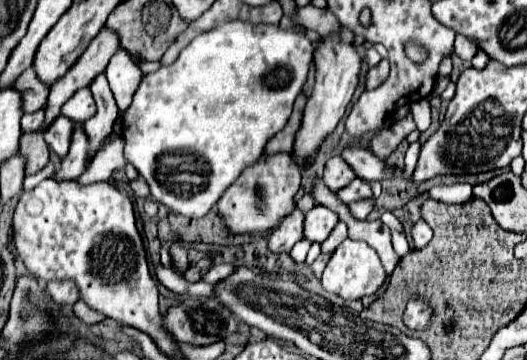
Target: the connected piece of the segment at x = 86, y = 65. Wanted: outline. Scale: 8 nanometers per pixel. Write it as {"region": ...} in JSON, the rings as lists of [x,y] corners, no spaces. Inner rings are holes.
{"region":[[[103,26],[103,30],[93,38],[93,42],[87,46],[83,56],[71,66],[71,70],[57,80],[57,84],[51,86],[47,112],[45,112],[45,124],[41,130],[45,130],[61,112],[61,106],[69,100],[69,96],[85,88],[93,82],[93,78],[101,72],[105,72],[111,56],[119,50],[119,38],[115,30],[109,30]]]}

